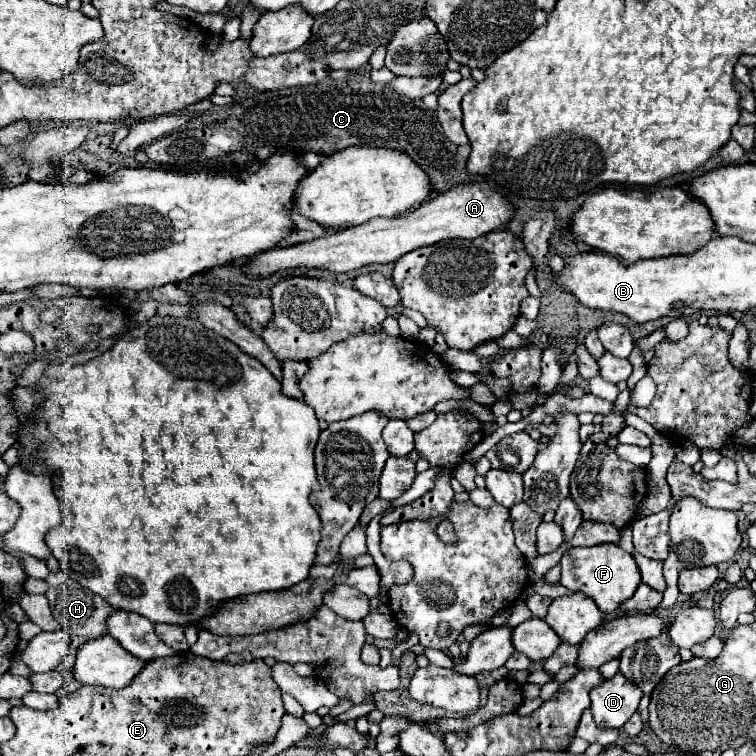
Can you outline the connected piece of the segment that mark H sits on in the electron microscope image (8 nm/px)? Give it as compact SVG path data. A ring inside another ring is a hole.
M66 580L62 586L50 586L46 598L54 618L64 630L72 630L86 640L108 634L106 620L116 608L78 582Z

